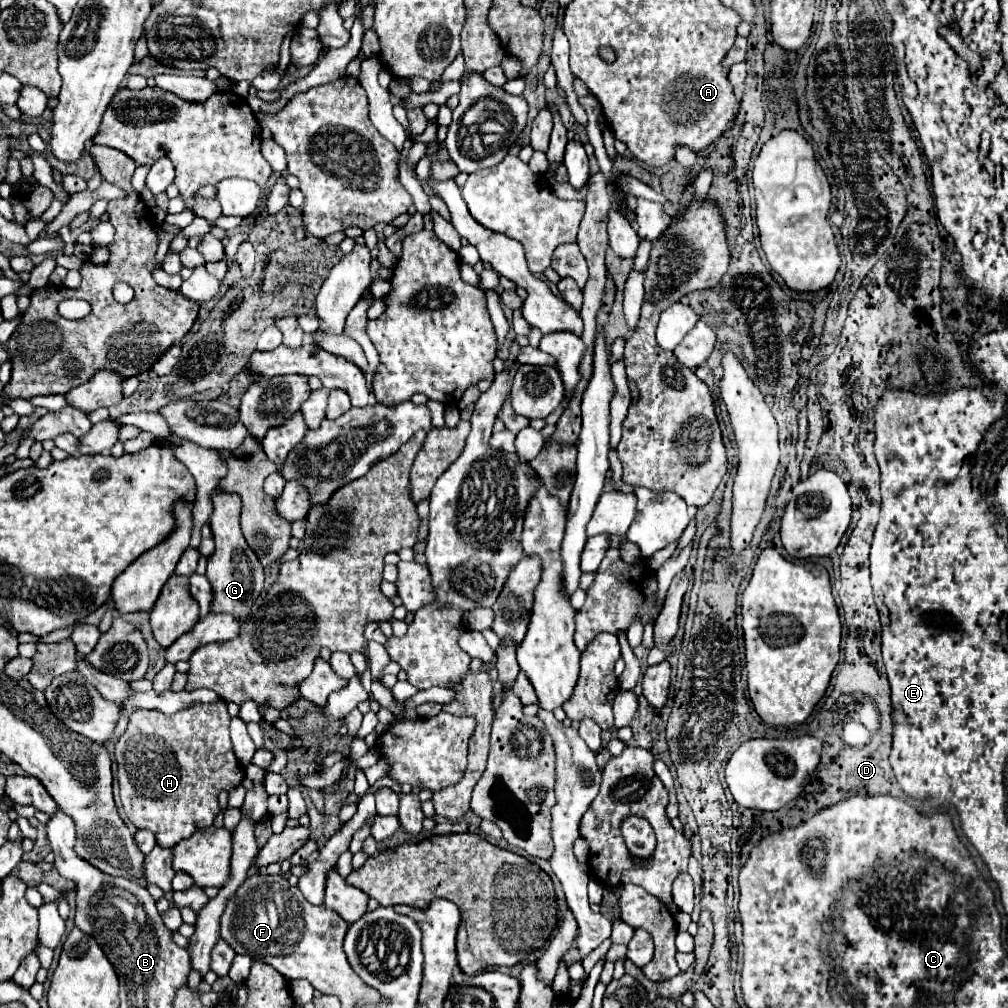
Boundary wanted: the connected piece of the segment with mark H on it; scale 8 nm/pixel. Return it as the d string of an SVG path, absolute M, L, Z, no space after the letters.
M216 702L212 706L192 706L176 714L164 714L160 710L134 710L128 716L128 728L114 746L120 798L128 820L136 828L152 830L160 846L172 848L180 840L192 836L192 832L212 826L214 816L220 812L218 794L222 790L230 792L242 786L246 774L232 750L228 728L230 714L224 702Z

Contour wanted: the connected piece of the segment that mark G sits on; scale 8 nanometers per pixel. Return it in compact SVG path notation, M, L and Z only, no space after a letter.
M216 492L212 496L214 512L210 516L210 528L214 534L216 550L208 558L206 578L212 584L212 602L210 610L216 614L232 614L238 620L244 620L252 614L256 600L262 594L264 586L264 566L260 564L258 556L246 544L240 532L240 496L238 494L224 494Z

